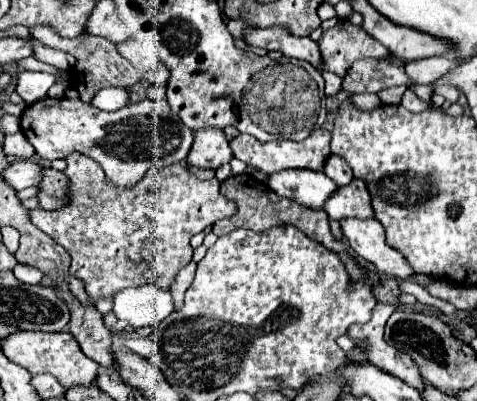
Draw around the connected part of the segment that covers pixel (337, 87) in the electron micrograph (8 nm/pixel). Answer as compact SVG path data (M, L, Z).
M323 70L323 78L325 78L325 96L335 96L337 92L341 92L341 78L337 74Z

